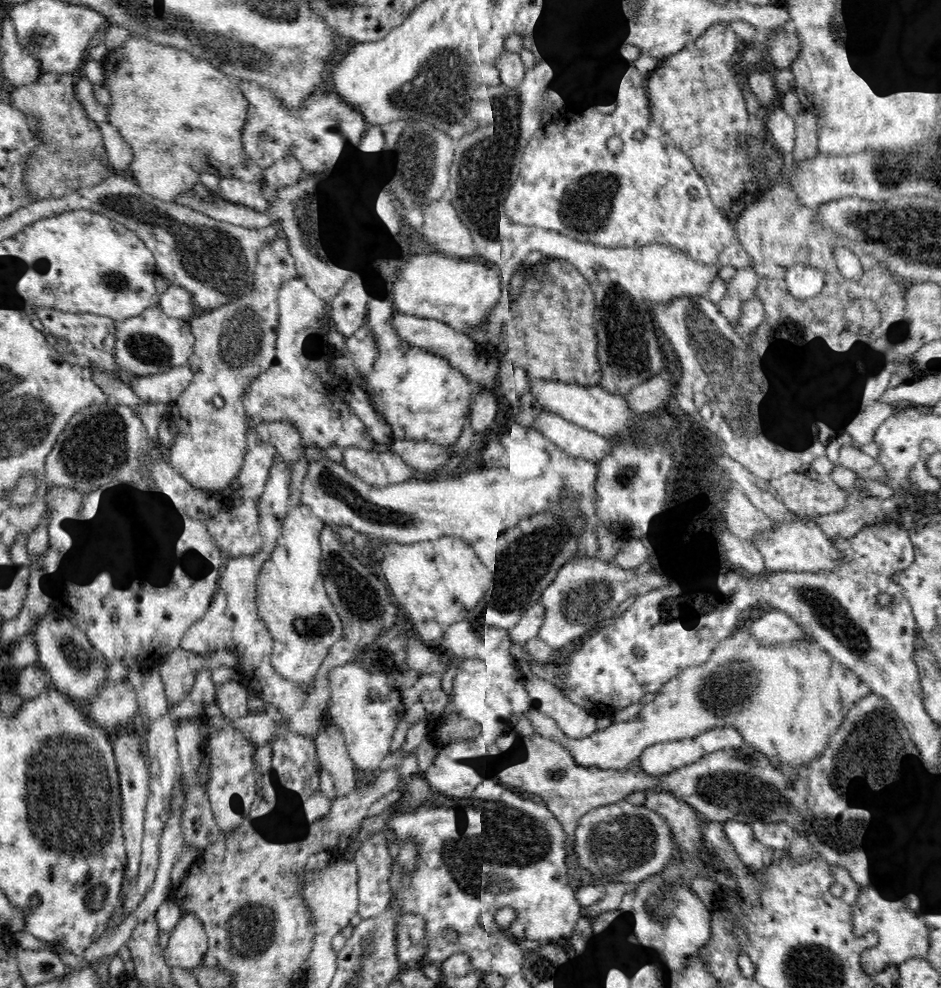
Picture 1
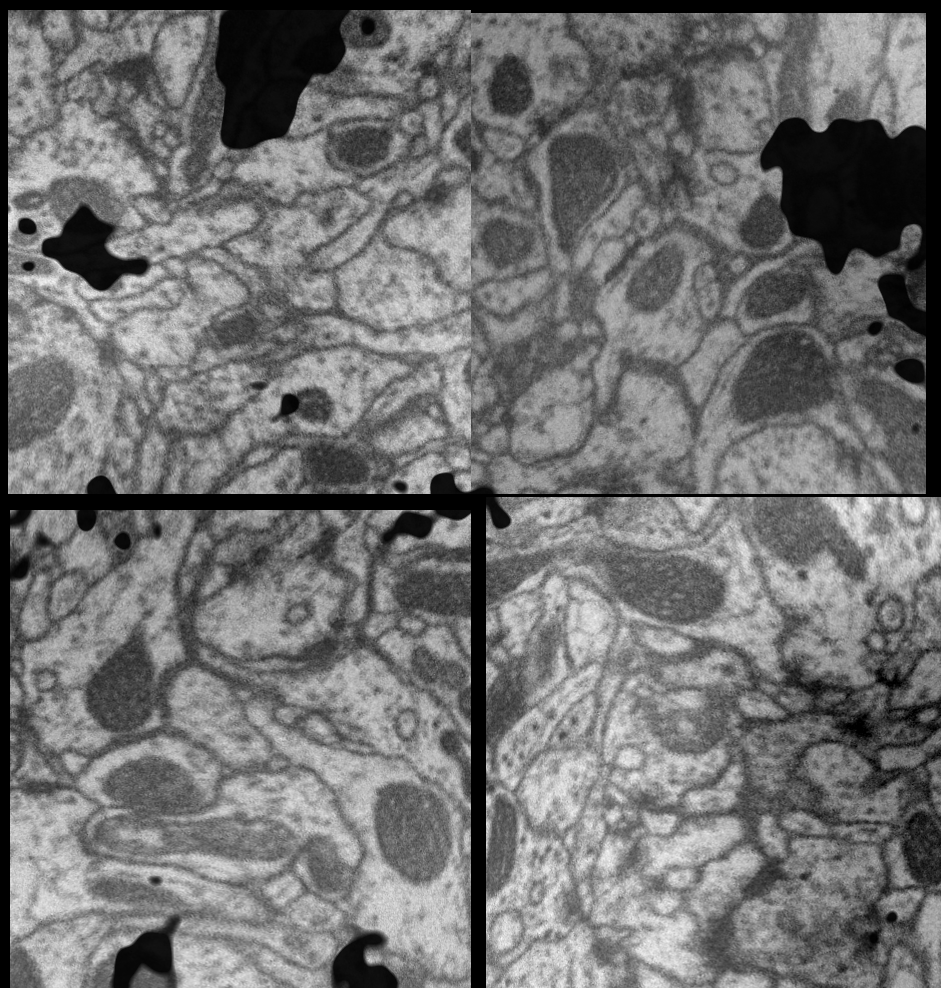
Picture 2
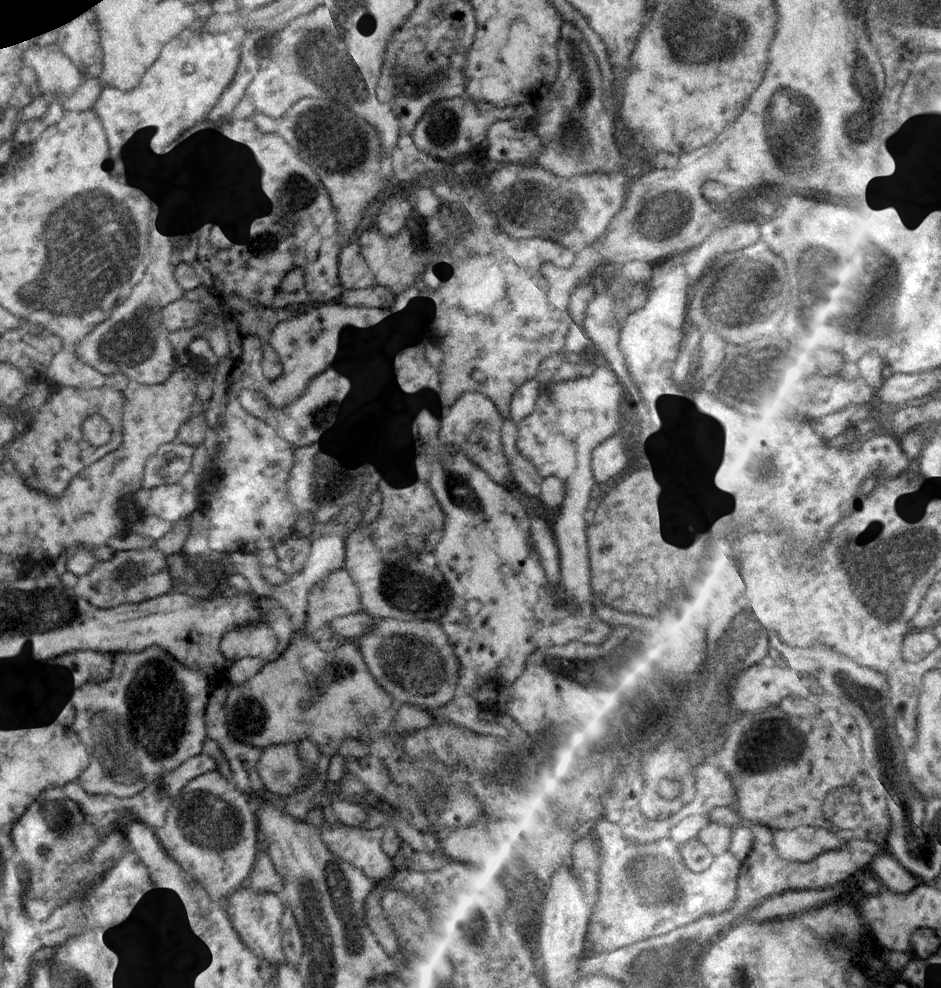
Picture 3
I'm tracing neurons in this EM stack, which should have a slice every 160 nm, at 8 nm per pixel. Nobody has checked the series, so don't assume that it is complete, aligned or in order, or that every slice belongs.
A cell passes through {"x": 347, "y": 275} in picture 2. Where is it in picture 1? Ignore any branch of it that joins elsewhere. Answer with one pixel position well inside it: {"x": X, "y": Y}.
{"x": 99, "y": 444}

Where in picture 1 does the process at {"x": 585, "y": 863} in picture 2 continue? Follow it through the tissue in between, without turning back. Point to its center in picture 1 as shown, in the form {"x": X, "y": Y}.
{"x": 808, "y": 494}

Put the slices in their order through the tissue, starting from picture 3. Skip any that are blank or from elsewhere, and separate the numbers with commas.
3, 1, 2

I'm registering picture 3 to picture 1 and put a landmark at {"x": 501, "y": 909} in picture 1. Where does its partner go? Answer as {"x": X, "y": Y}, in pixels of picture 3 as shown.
{"x": 82, "y": 741}

